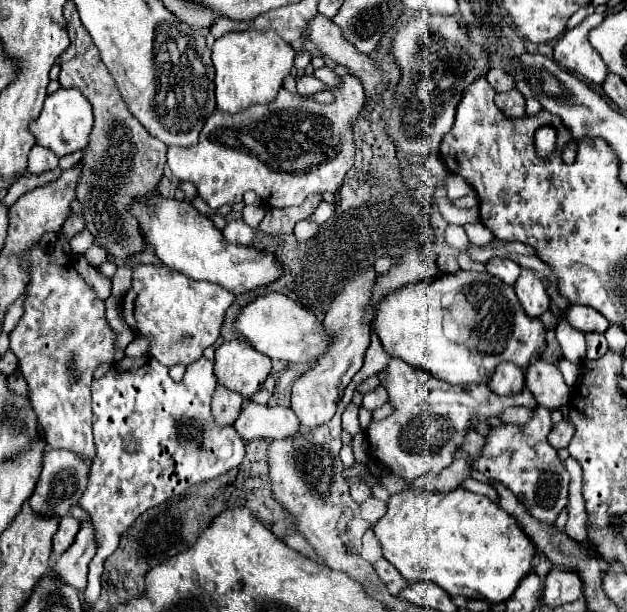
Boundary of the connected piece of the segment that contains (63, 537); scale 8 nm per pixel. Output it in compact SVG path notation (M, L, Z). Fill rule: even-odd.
M63 517L59 523L59 529L53 537L53 553L55 555L65 553L73 545L77 531L79 531L79 521L75 521L71 517Z

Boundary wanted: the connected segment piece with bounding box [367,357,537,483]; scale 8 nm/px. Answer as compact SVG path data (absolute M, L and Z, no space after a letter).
M397 357L389 359L381 385L387 389L395 411L381 421L369 423L367 441L371 441L371 457L409 483L425 473L439 475L453 461L453 453L477 421L497 417L507 407L537 407L529 389L519 395L499 397L487 385L449 385Z

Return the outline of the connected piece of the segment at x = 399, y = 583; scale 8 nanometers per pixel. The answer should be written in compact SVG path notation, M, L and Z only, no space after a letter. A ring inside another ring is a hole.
M379 559L375 561L375 571L381 577L381 581L385 583L385 587L389 589L391 595L397 595L403 587L407 587L407 581L401 577L401 573L387 561L387 559Z

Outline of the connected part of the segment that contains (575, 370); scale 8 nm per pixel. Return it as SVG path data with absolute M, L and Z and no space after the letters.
M561 359L561 363L559 363L559 369L561 369L561 373L563 373L563 377L565 377L567 385L569 385L569 387L575 387L575 385L577 385L577 381L579 381L581 367L579 367L579 365L575 365L575 363L571 363L571 361L565 361L565 359Z

